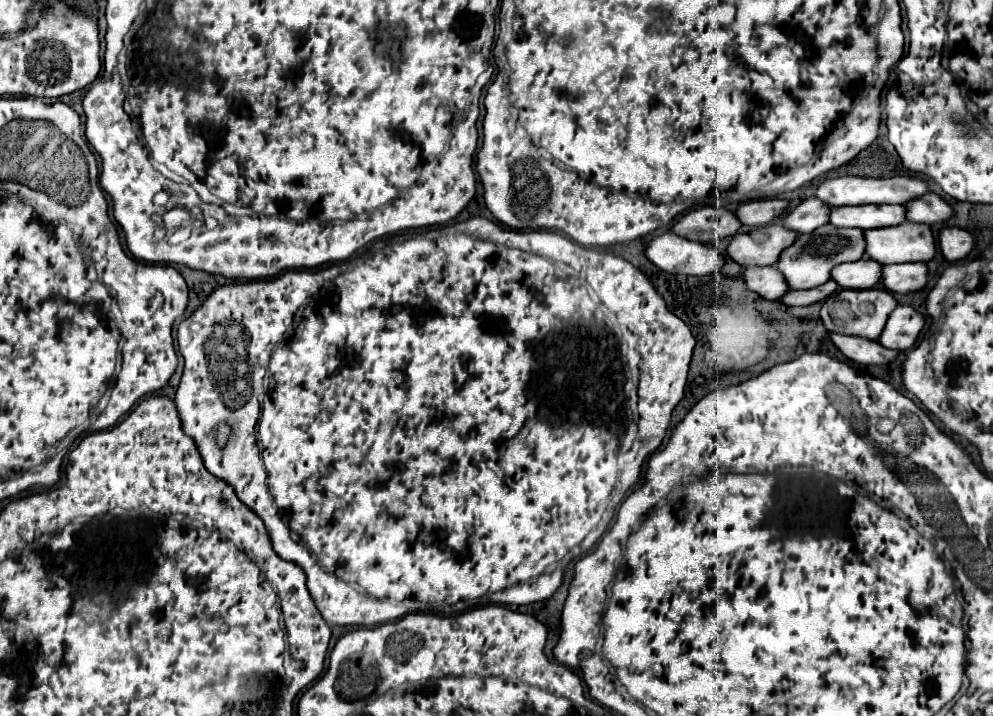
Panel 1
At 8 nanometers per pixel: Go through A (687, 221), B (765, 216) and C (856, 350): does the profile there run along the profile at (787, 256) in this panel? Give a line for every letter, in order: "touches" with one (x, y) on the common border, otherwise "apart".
A: apart
B: apart
C: apart

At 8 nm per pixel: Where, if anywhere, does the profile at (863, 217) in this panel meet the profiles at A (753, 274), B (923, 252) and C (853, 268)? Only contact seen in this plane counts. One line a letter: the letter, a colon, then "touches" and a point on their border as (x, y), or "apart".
A: apart
B: touches (884, 227)
C: apart

